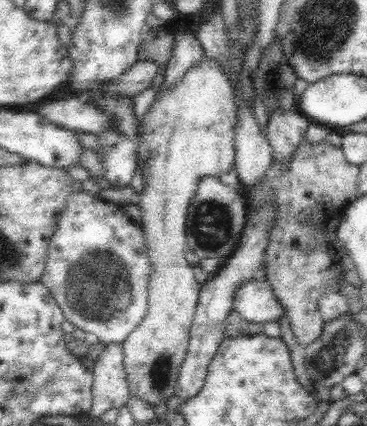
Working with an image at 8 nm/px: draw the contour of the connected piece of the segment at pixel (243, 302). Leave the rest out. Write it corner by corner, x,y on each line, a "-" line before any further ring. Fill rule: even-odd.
261,278
245,281
236,288
232,310
240,312
245,320
261,324
268,321
278,322
283,315
286,316
272,286
267,279

